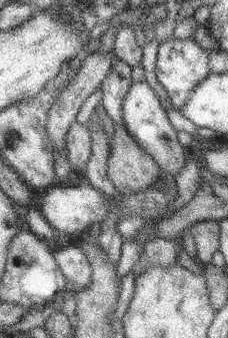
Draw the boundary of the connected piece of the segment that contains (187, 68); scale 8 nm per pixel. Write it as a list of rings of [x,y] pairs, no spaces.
[[[194,36],[184,39],[169,38],[159,43],[156,63],[156,76],[161,86],[167,91],[173,107],[181,109],[189,100],[191,92],[197,89],[211,73],[210,49],[203,47]]]

